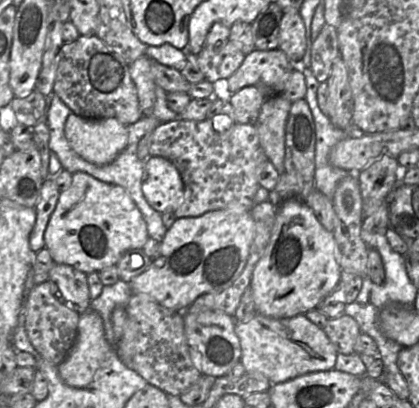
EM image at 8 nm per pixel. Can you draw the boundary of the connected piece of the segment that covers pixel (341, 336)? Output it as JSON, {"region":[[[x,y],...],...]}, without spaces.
{"region":[[[343,314],[329,319],[323,330],[338,353],[345,355],[355,353],[354,345],[361,330],[354,318]]]}

